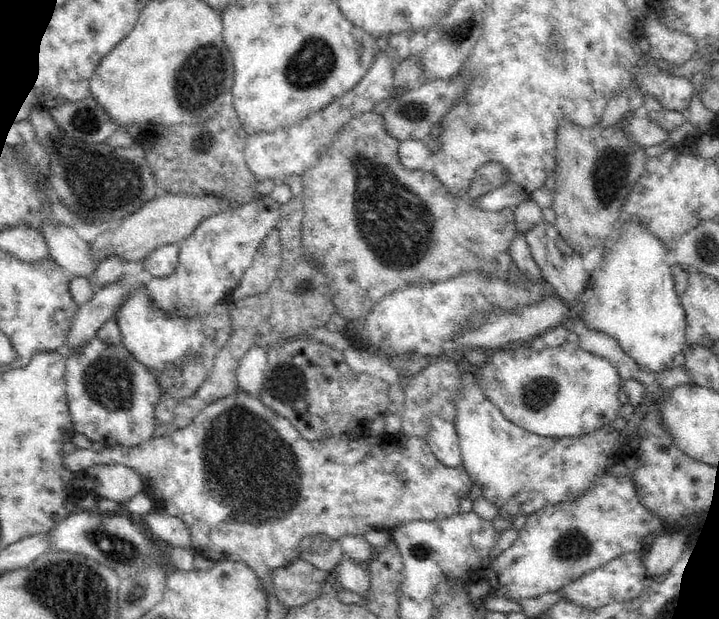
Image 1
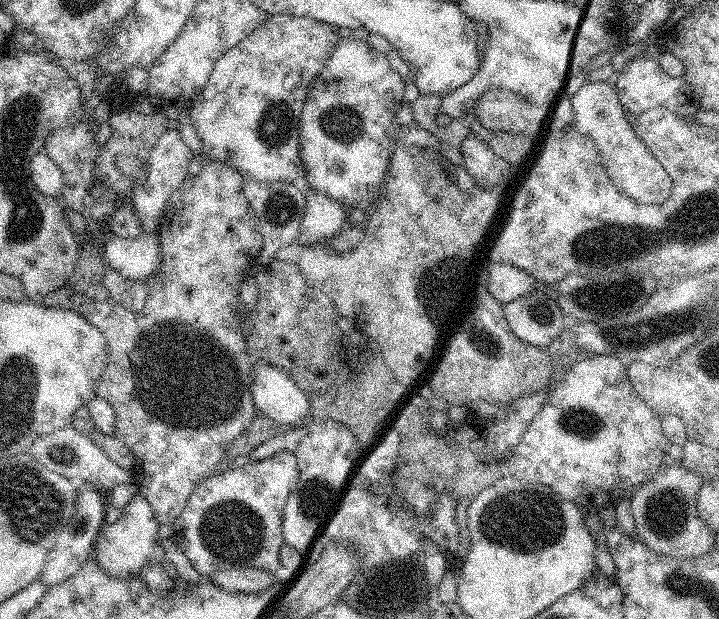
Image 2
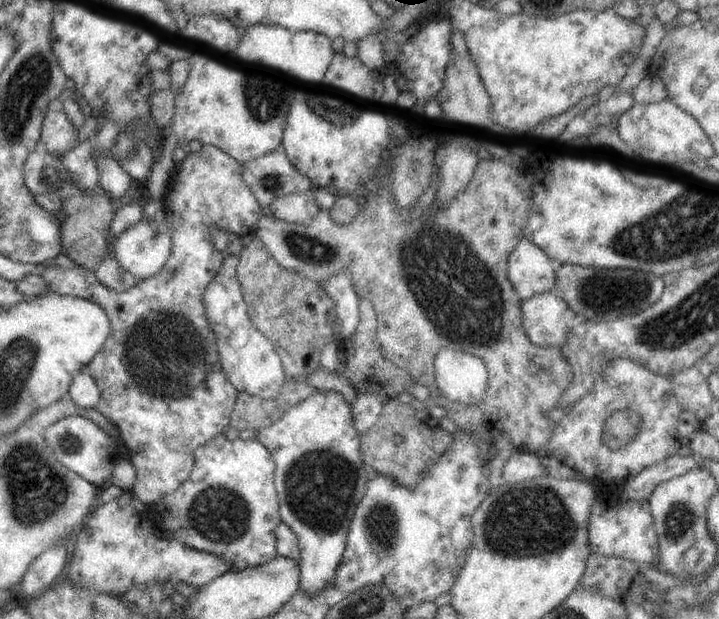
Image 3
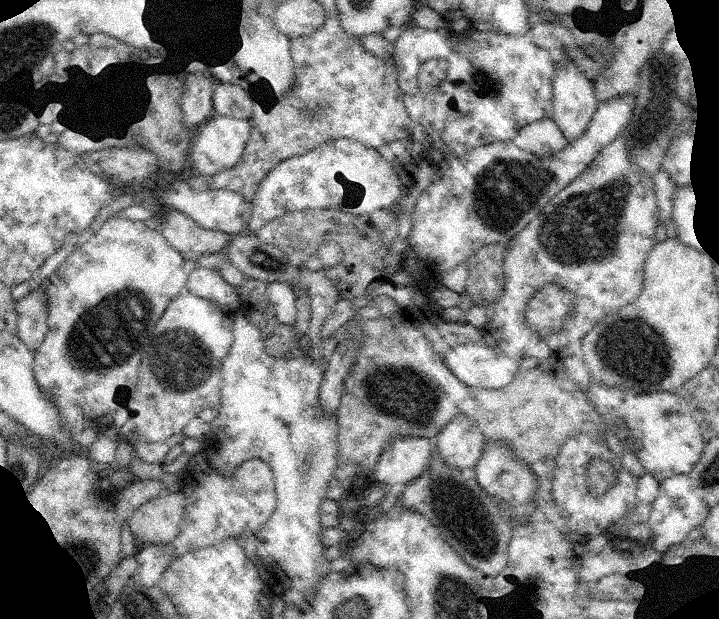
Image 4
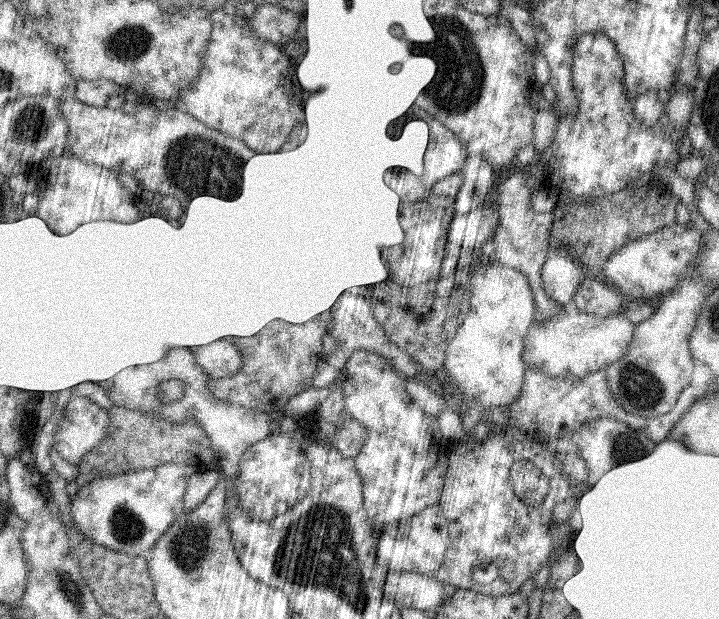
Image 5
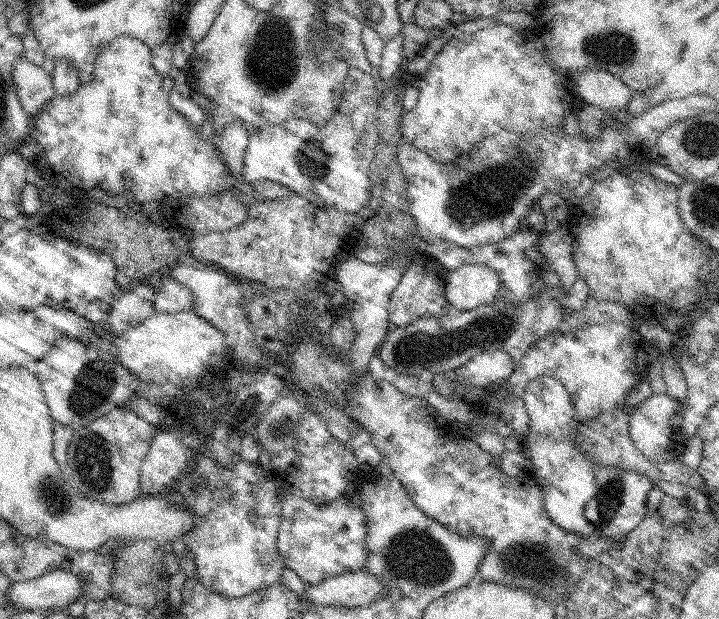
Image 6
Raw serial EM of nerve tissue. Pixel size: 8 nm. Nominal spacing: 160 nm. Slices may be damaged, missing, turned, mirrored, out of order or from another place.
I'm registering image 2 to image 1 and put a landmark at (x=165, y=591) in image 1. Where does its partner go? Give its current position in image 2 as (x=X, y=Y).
(x=48, y=428)

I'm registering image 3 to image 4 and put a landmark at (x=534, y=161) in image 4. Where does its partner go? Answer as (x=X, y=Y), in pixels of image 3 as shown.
(x=309, y=524)

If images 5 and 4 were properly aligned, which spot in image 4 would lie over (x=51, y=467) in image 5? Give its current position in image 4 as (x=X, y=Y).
(x=638, y=513)

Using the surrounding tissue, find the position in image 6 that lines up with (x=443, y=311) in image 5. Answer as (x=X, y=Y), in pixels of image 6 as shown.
(x=275, y=311)

